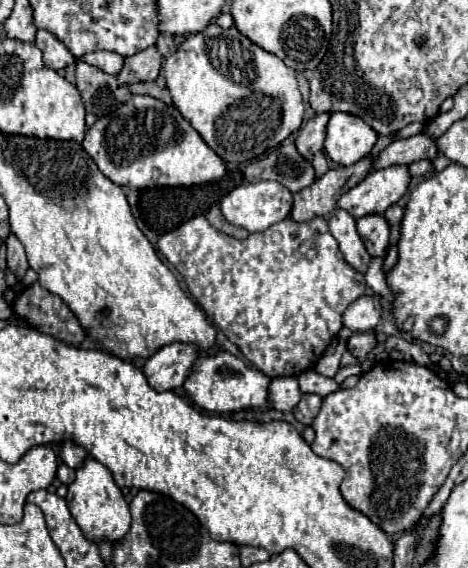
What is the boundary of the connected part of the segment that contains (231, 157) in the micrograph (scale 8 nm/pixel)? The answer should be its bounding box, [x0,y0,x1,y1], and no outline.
[164,24,304,164]

